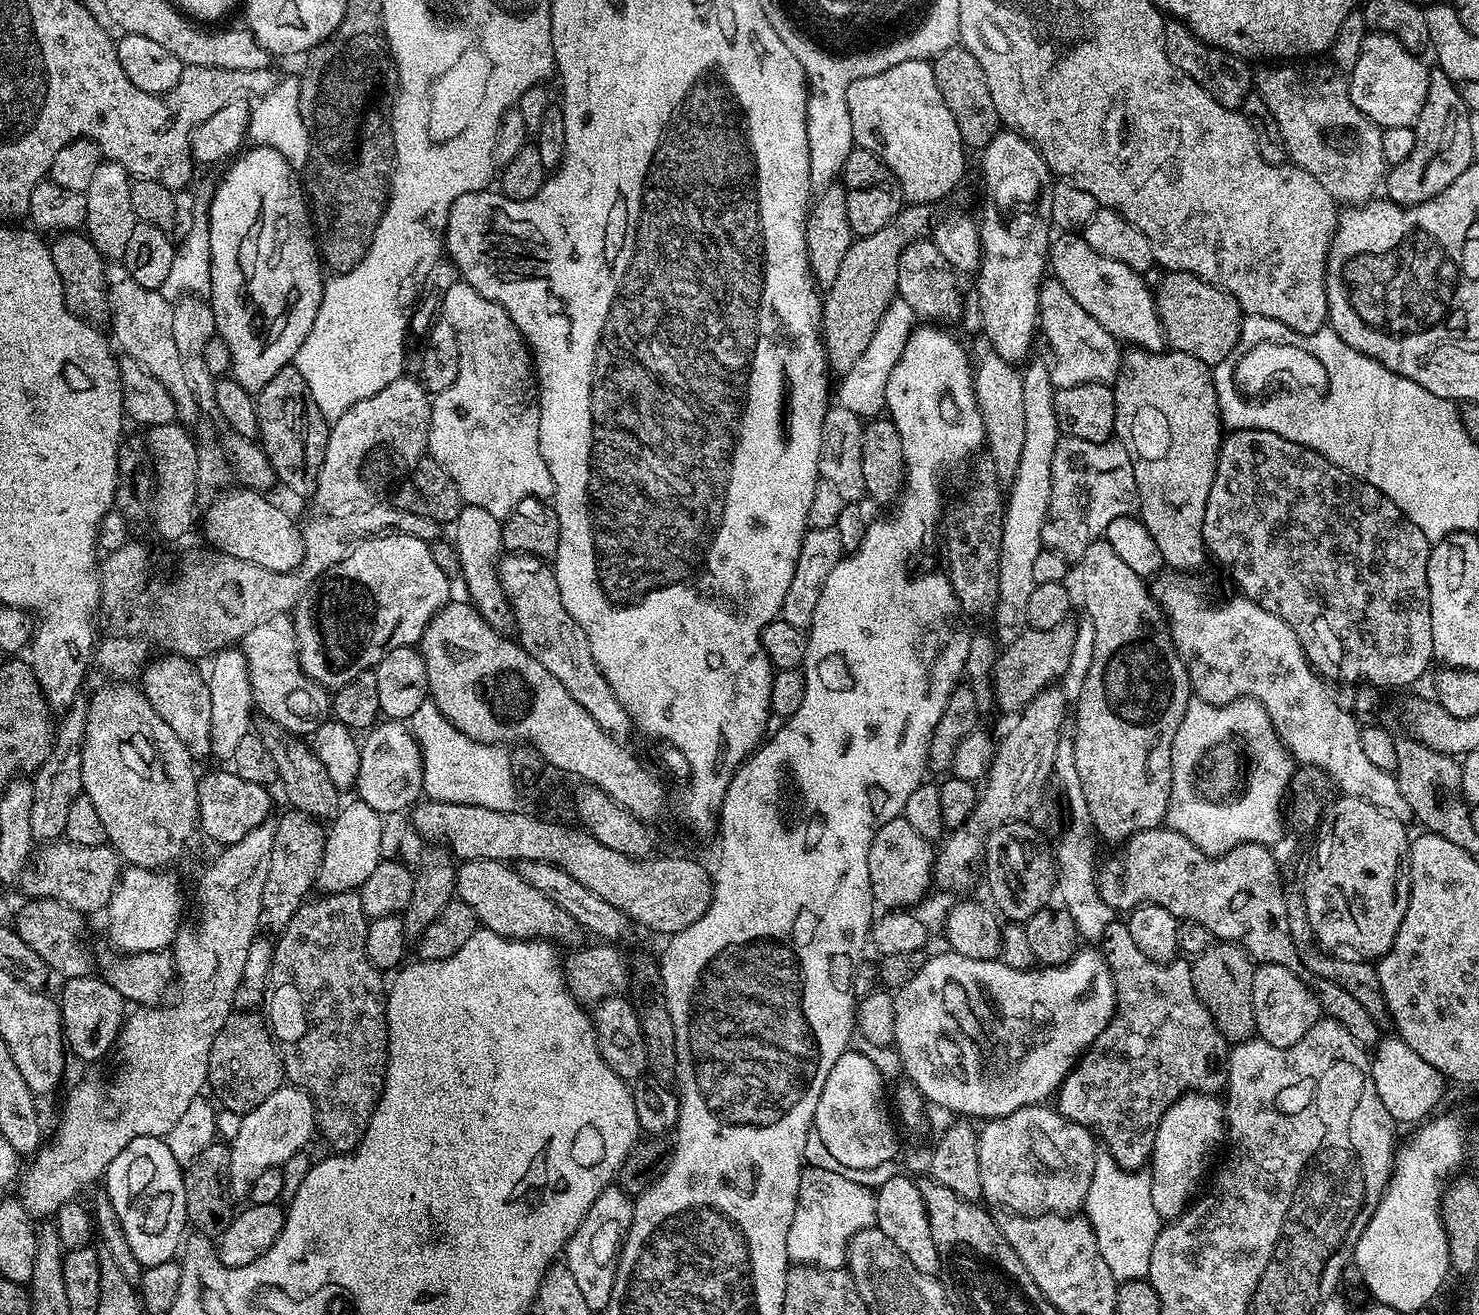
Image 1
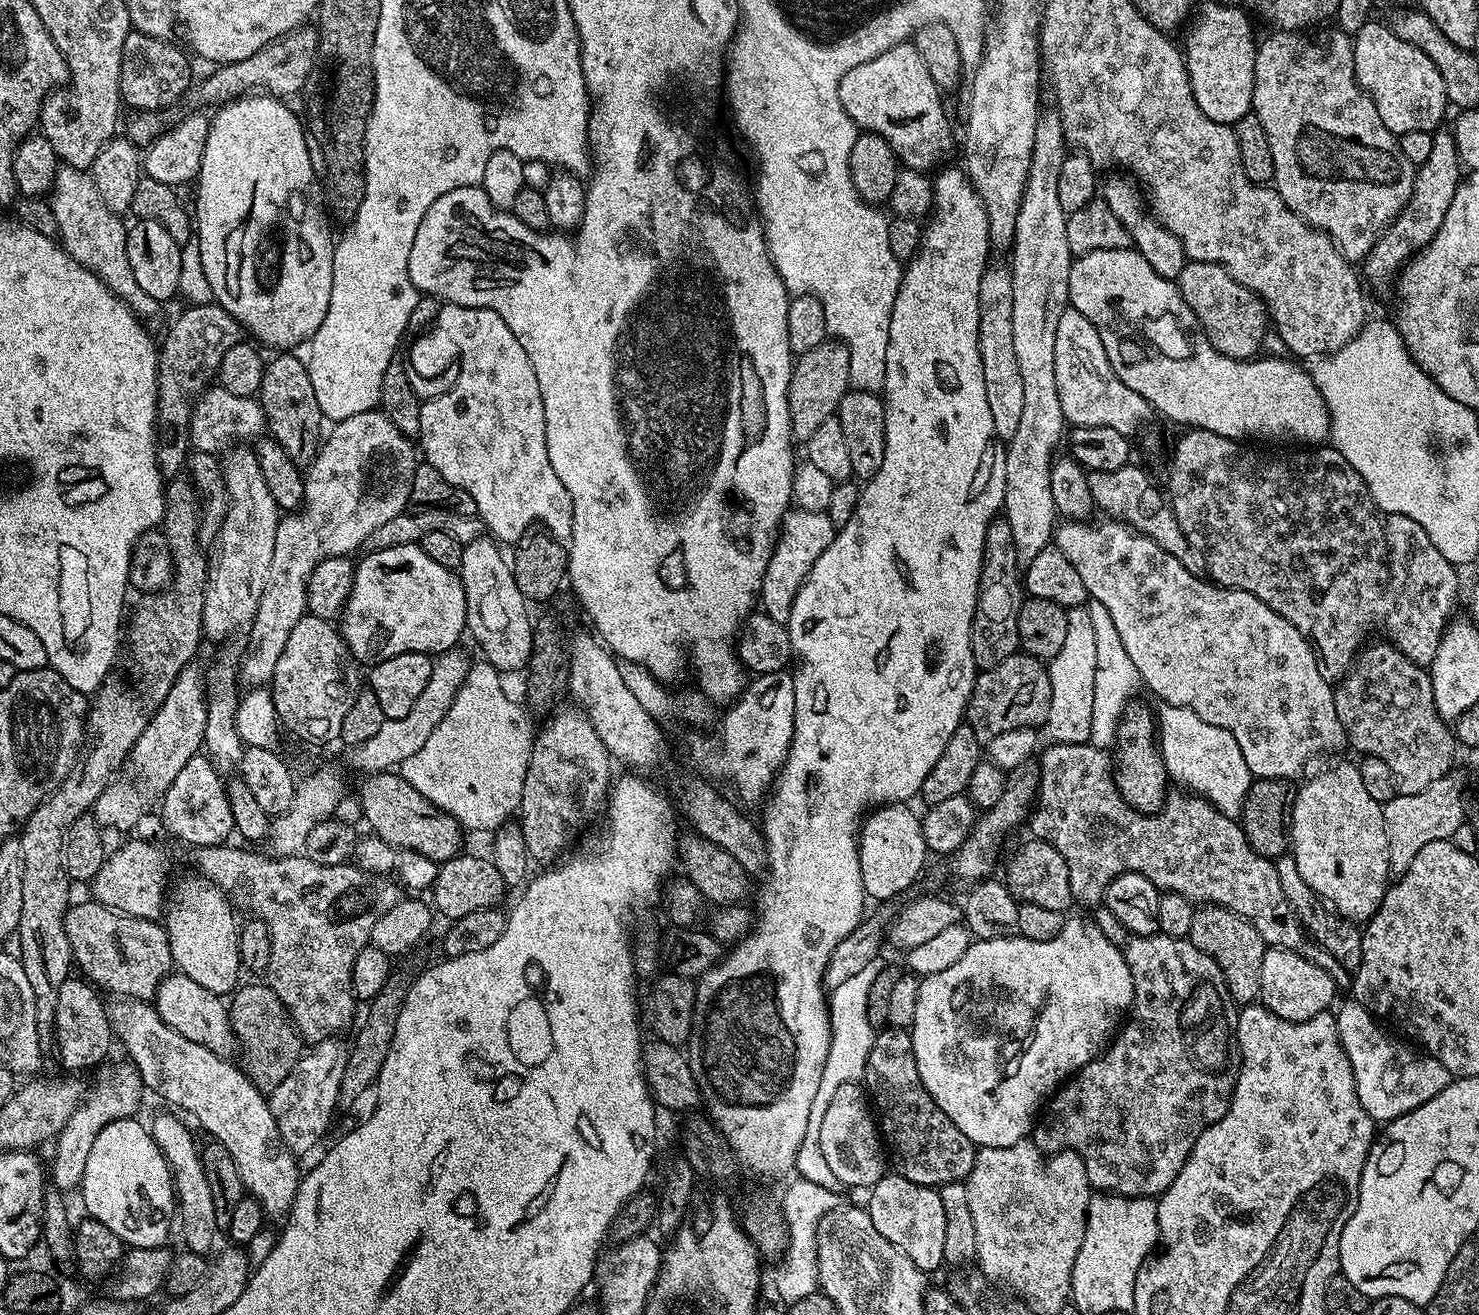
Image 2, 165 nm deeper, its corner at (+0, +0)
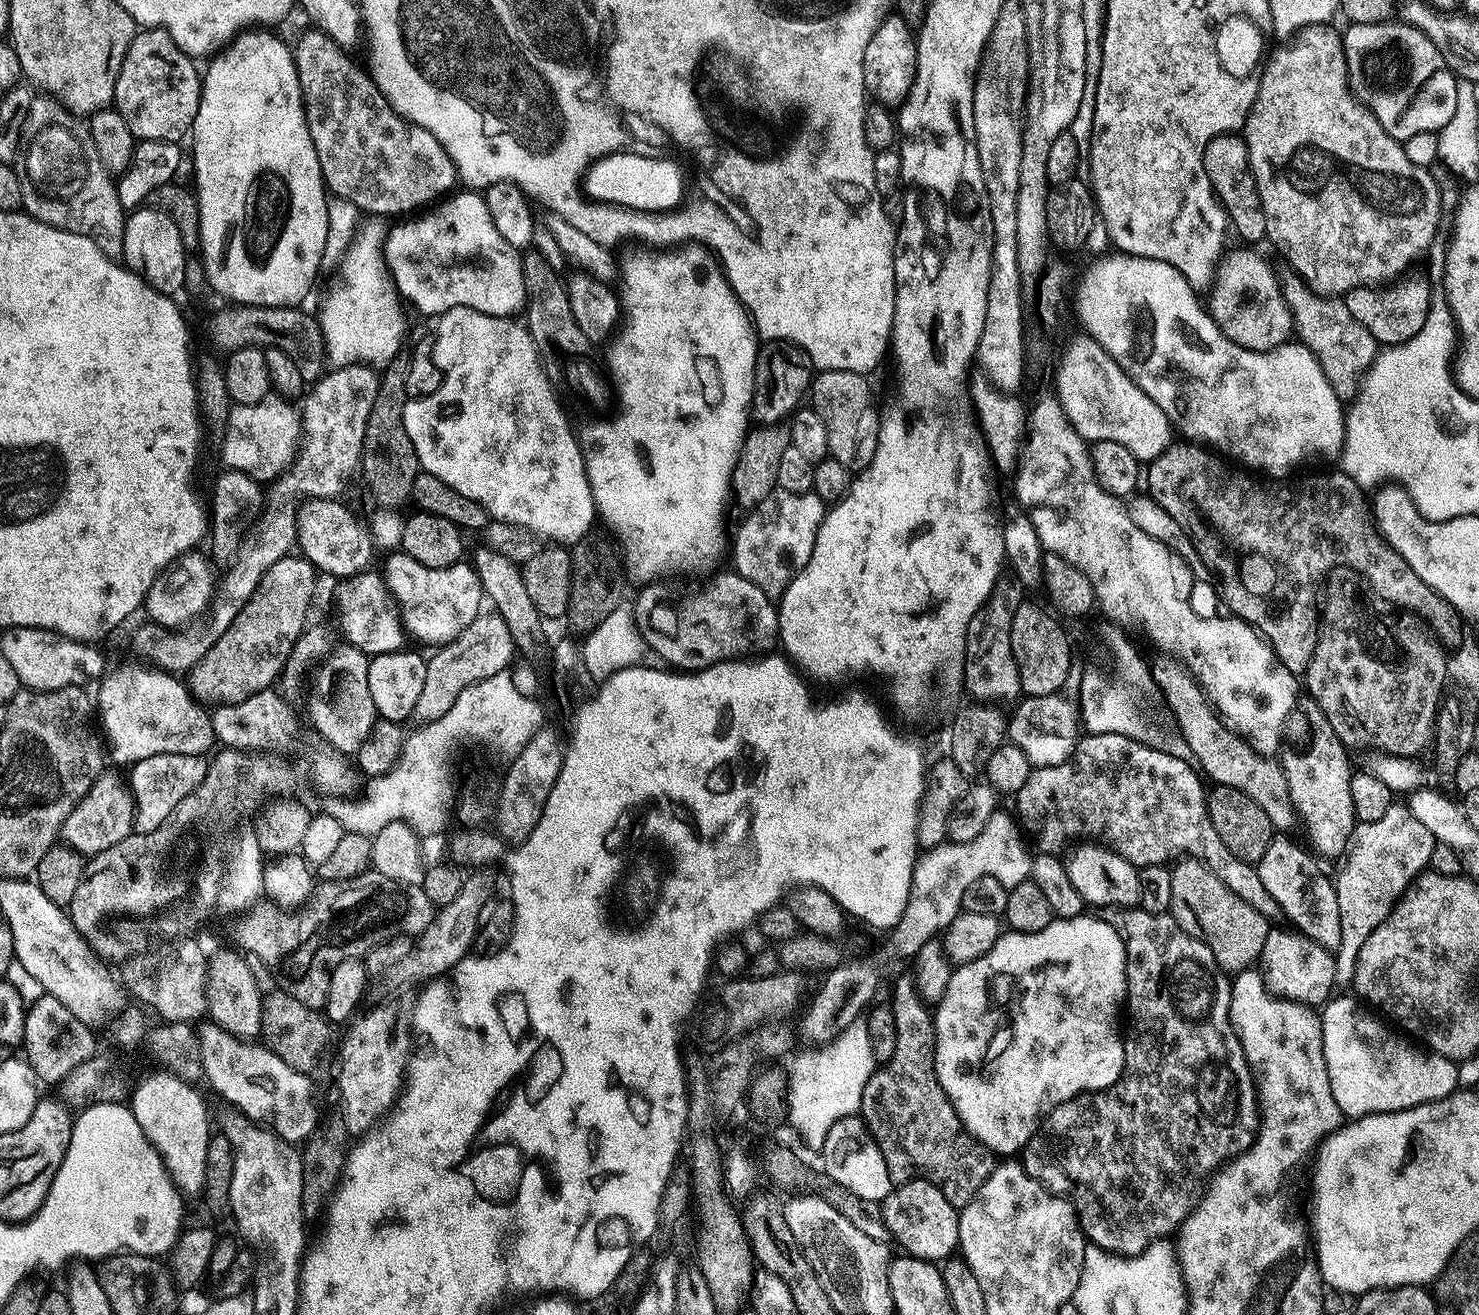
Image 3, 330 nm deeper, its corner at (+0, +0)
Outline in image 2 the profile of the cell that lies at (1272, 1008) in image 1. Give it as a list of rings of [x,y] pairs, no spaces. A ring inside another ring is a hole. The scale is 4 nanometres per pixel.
[[[1265,947],[1258,1000],[1271,1012],[1278,1014],[1278,1018],[1286,1018],[1290,1022],[1306,1022],[1329,1011],[1335,996],[1338,996],[1338,989],[1334,986],[1334,978],[1330,978],[1322,966],[1314,966],[1314,962],[1302,958],[1302,954],[1294,950]]]

